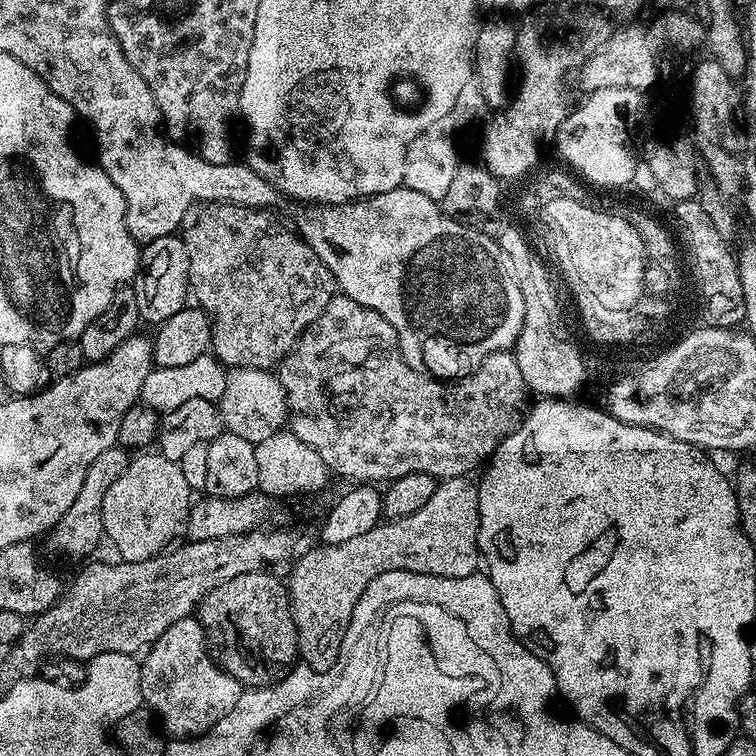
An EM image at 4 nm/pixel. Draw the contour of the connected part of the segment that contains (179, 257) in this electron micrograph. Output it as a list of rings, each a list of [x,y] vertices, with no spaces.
[[[179,235],[154,238],[143,245],[140,267],[134,277],[134,287],[138,298],[138,314],[145,325],[162,325],[174,318],[174,314],[178,314],[189,303],[189,270],[186,246]]]

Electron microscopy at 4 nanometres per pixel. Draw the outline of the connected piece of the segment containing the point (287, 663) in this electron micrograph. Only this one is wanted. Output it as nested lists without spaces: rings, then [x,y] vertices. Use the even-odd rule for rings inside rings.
[[[265,570],[238,574],[238,578],[230,578],[230,582],[222,582],[222,586],[210,590],[198,605],[198,619],[204,627],[204,639],[208,641],[216,663],[245,689],[266,688],[275,684],[291,671],[298,660],[298,638],[288,599],[288,585],[270,573]]]

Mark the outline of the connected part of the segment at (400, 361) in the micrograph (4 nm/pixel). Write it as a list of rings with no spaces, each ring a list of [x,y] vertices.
[[[343,294],[333,296],[324,313],[301,336],[300,341],[296,343],[295,349],[280,361],[278,377],[288,398],[290,431],[302,442],[306,442],[306,446],[318,450],[318,454],[322,458],[324,465],[327,466],[329,473],[336,475],[337,472],[338,475],[352,480],[348,482],[380,482],[376,480],[391,482],[402,478],[406,474],[414,474],[415,472],[430,474],[437,478],[468,476],[471,473],[471,468],[478,467],[477,469],[479,469],[491,457],[497,446],[520,423],[522,413],[525,411],[524,396],[526,397],[526,389],[522,378],[522,370],[518,370],[518,362],[511,351],[491,352],[482,362],[482,366],[478,366],[478,370],[474,370],[469,376],[463,376],[461,380],[451,382],[438,380],[436,377],[428,375],[427,372],[414,370],[405,362],[404,356],[400,352],[398,334],[390,326],[390,322],[386,322],[386,318],[382,318],[382,314],[378,314],[358,302],[354,302],[350,297]]]

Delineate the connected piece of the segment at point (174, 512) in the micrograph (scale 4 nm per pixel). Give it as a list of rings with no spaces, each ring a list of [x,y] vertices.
[[[148,454],[137,455],[140,456],[137,460],[136,457],[129,459],[128,469],[106,491],[105,502],[102,504],[103,535],[108,540],[112,539],[112,544],[120,555],[117,557],[124,562],[142,562],[149,560],[151,556],[161,555],[173,543],[171,540],[185,531],[185,520],[194,503],[194,490],[186,482],[177,461],[168,460],[159,454],[144,455]]]

